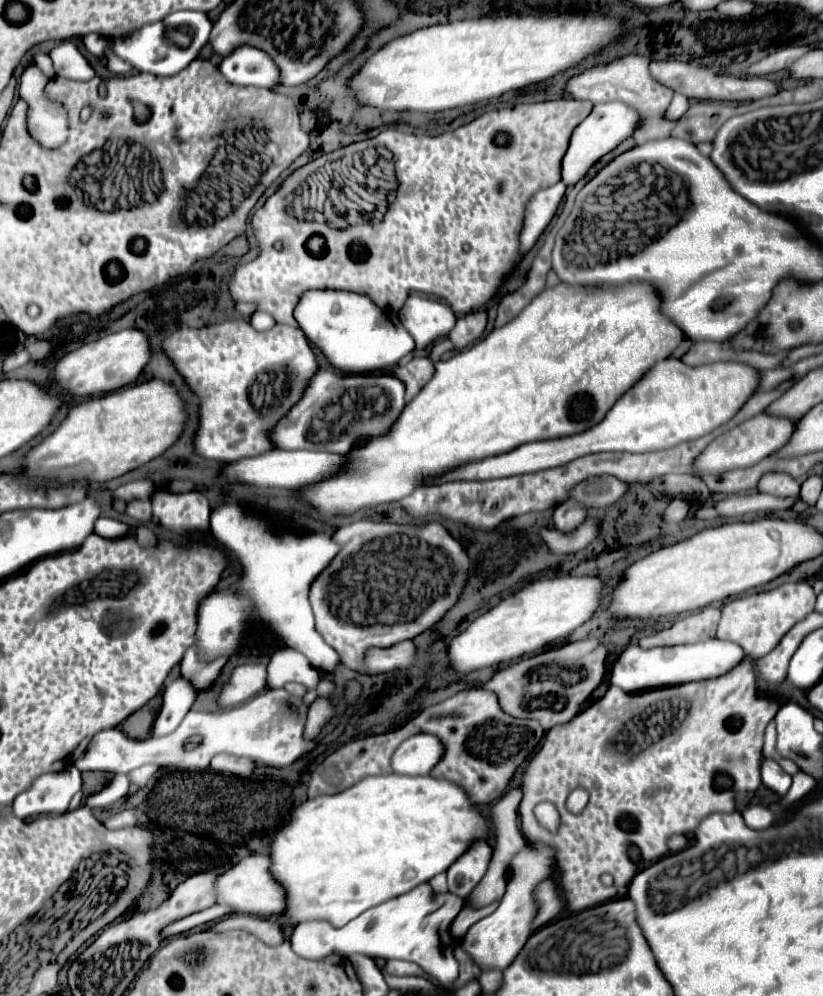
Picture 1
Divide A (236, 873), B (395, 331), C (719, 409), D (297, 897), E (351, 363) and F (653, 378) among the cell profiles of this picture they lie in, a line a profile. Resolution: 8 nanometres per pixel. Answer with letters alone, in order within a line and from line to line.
A
B E
C F
D

